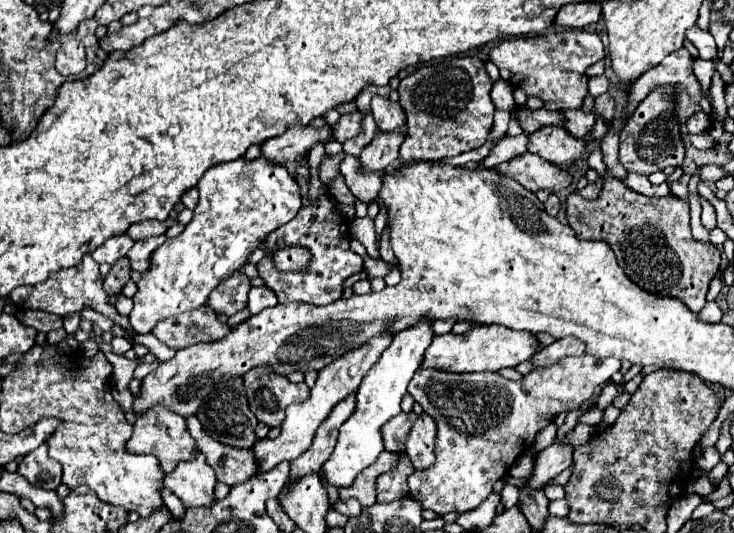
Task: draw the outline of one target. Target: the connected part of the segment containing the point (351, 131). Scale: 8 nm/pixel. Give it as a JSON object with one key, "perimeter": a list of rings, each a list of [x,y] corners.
{"perimeter":[[[356,111],[356,113],[348,113],[348,115],[342,115],[338,119],[336,125],[332,125],[332,131],[334,131],[334,139],[344,143],[352,137],[356,137],[360,133],[360,121],[362,121],[362,115]]]}

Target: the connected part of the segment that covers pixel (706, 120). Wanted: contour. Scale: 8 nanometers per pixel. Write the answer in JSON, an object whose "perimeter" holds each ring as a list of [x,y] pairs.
{"perimeter":[[[700,111],[688,119],[688,131],[690,133],[704,133],[710,129],[710,125],[712,125],[712,119],[704,111]]]}

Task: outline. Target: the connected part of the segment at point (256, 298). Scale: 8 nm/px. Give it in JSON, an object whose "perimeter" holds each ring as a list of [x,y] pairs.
{"perimeter":[[[252,287],[250,289],[250,295],[248,295],[248,309],[250,309],[250,313],[254,315],[254,313],[260,313],[262,309],[266,309],[266,307],[274,307],[278,303],[278,299],[276,299],[276,295],[274,295],[274,291],[270,291],[268,287]]]}

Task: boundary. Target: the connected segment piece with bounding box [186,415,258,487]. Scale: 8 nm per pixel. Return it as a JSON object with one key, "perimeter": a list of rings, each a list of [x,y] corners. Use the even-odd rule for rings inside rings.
{"perimeter":[[[194,415],[186,417],[186,423],[189,433],[197,442],[198,449],[206,455],[210,467],[216,471],[218,481],[232,487],[234,483],[242,483],[258,473],[252,449],[234,449],[214,441],[210,435],[206,435],[206,431]]]}

